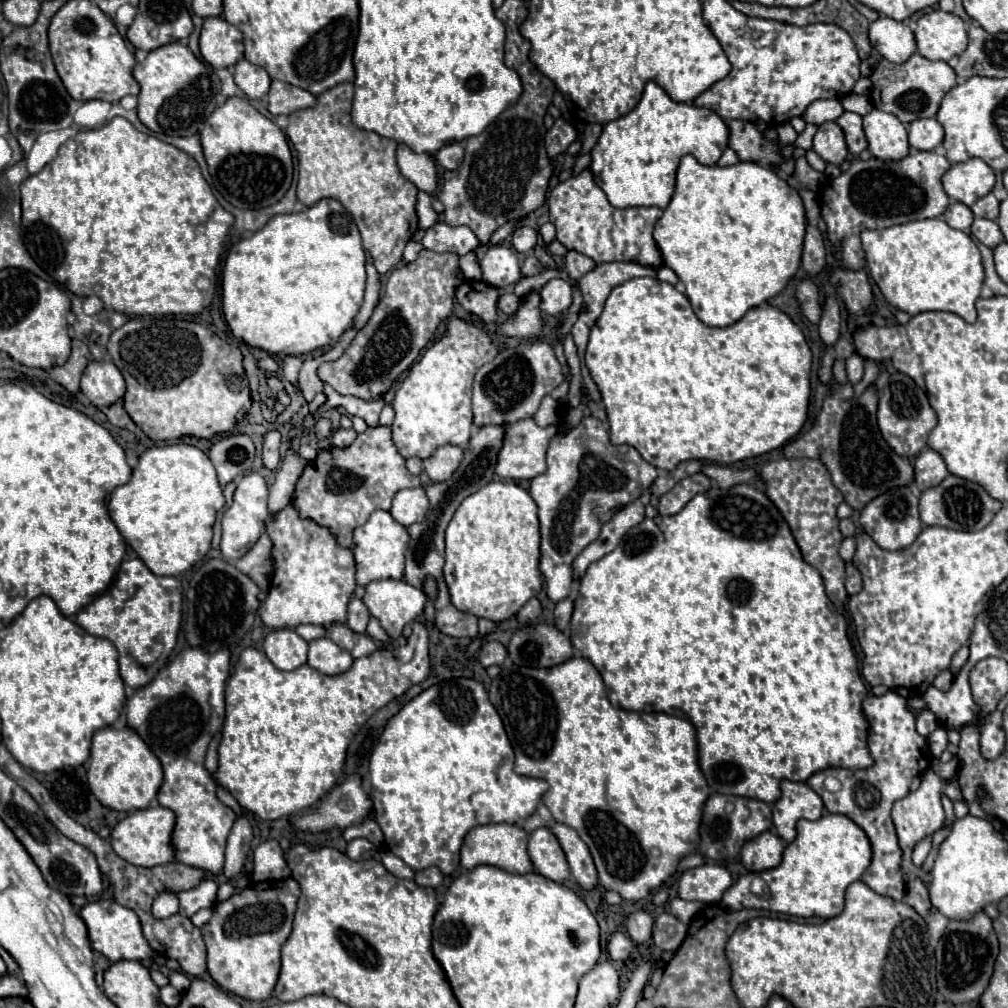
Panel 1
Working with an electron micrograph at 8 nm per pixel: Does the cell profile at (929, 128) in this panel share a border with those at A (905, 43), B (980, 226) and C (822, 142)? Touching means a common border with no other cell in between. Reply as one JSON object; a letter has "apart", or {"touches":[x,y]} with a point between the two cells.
{"A":"apart","B":"apart","C":"apart"}

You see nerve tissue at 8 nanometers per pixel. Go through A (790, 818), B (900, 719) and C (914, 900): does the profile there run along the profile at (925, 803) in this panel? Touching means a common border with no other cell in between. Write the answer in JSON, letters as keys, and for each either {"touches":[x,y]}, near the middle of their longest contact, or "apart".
{"A":"apart","B":{"touches":[897,837]},"C":{"touches":[920,879]}}

